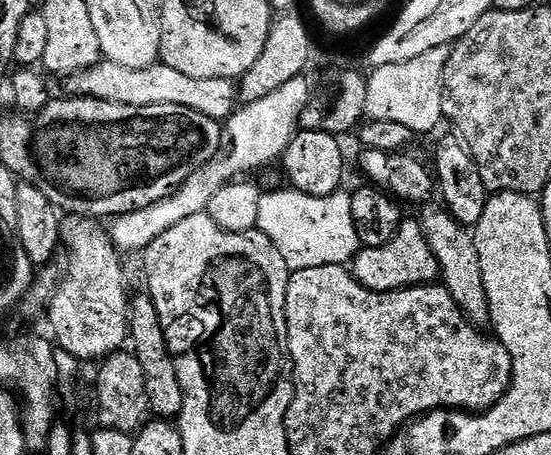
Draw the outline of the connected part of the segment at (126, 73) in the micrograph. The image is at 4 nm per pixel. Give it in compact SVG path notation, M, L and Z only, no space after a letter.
M102 60L81 74L70 74L63 79L69 95L78 98L97 98L114 104L146 108L150 104L178 104L178 108L194 108L202 116L226 120L238 109L238 86L231 78L226 80L201 80L186 76L163 64L142 68L122 68L122 64Z

